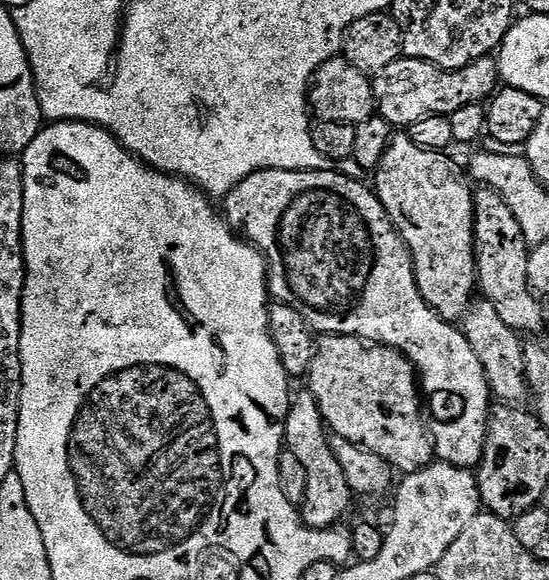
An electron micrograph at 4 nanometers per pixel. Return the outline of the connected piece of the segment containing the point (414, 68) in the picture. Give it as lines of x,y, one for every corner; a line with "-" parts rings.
487,56
459,70
442,70
431,62
397,58
384,72
373,75
374,104
377,117
395,128
408,128
430,114
448,116
464,104
485,103
499,89
500,71
493,57

